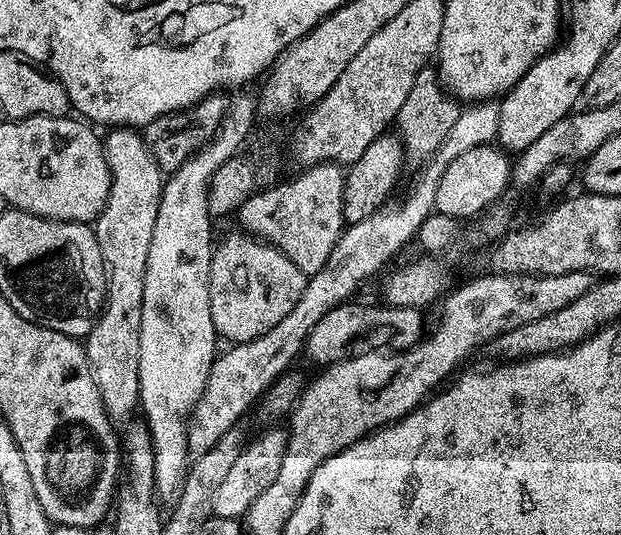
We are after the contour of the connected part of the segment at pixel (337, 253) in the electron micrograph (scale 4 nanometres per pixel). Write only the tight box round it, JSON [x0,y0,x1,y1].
[186,100,500,455]

